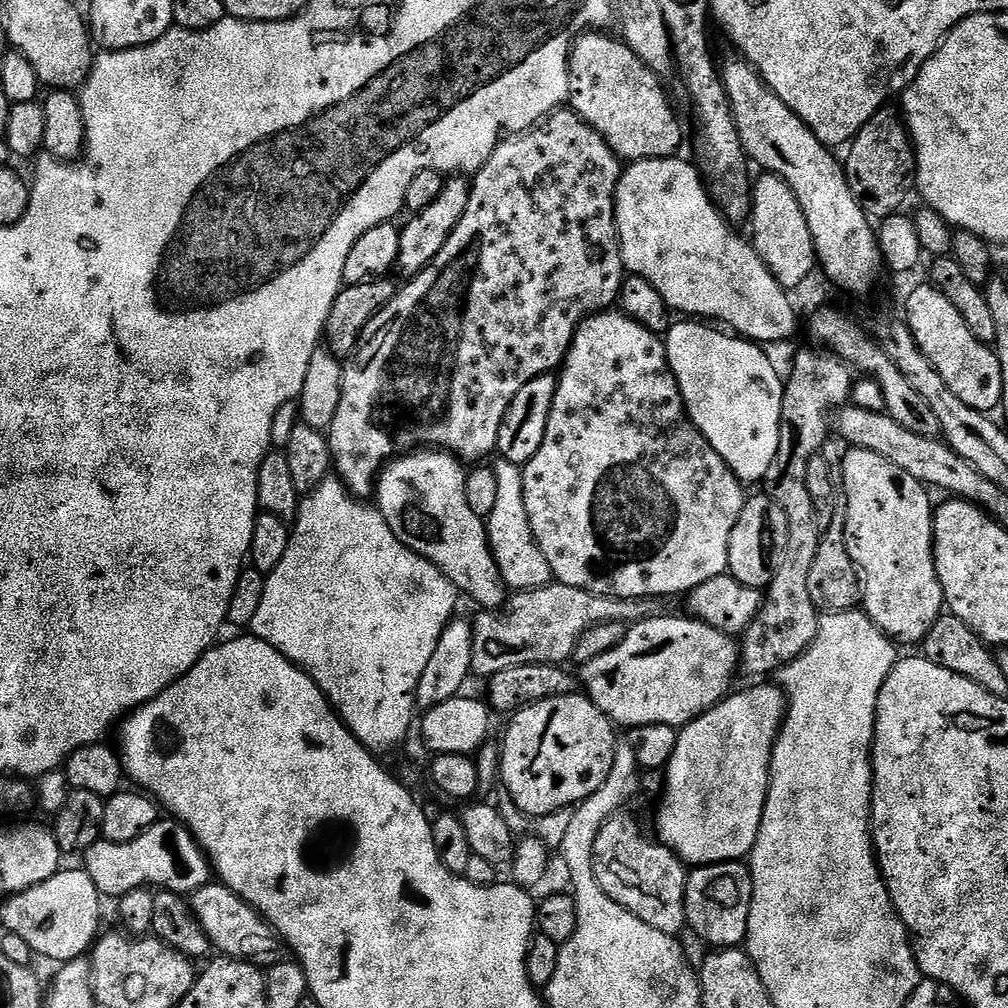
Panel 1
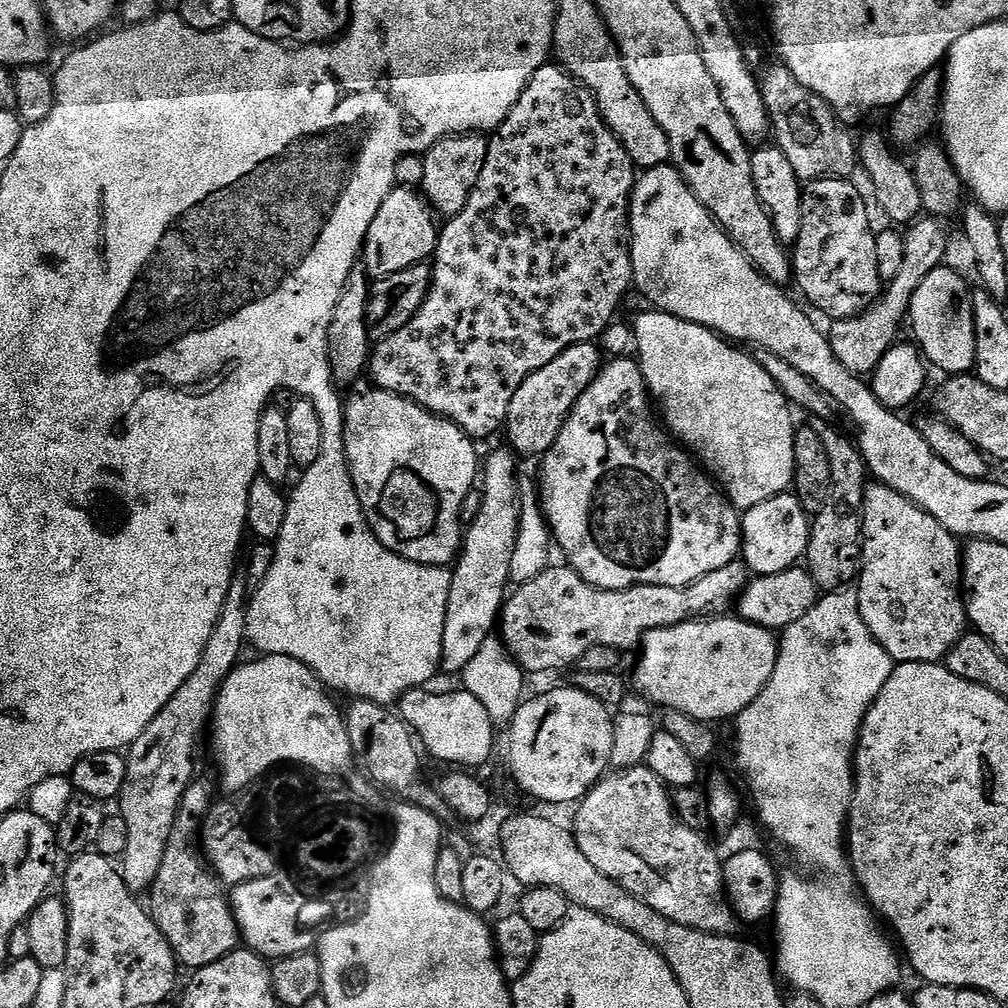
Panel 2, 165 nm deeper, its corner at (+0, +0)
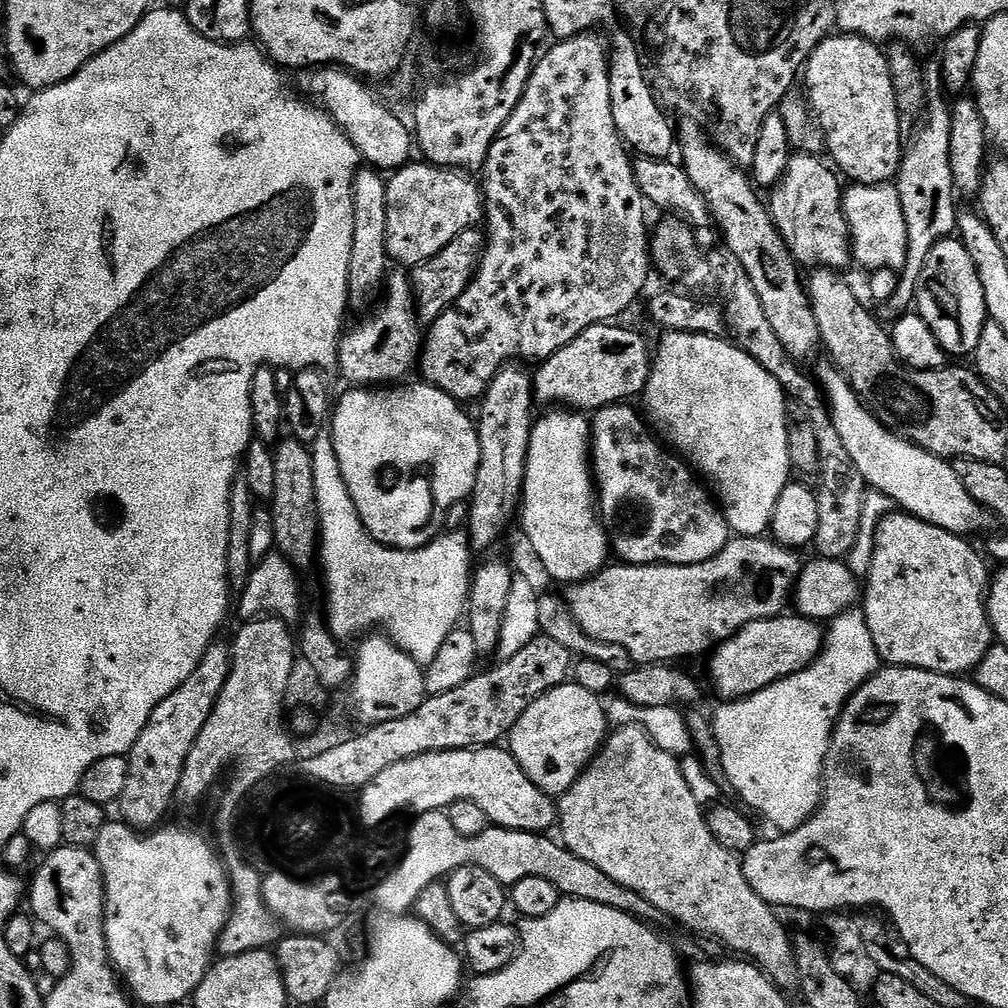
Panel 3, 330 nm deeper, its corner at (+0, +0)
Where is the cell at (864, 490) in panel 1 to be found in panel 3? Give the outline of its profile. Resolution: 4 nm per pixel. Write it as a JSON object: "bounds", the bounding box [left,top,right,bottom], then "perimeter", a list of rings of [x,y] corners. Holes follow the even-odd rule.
{"bounds":[862,510,994,677],"perimeter":[[[893,510],[882,518],[876,528],[872,565],[862,588],[862,611],[870,626],[870,638],[874,638],[874,646],[885,665],[963,677],[992,648],[994,633],[986,607],[990,571],[984,565],[985,557],[980,557],[968,543],[965,537],[955,536],[903,510]]]}

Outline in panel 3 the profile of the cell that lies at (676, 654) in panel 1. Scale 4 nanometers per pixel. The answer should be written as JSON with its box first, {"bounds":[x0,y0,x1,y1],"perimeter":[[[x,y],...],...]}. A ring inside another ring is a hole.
{"bounds":[708,614,825,702],"perimeter":[[[781,614],[750,622],[728,640],[716,645],[708,664],[712,684],[724,702],[743,700],[758,690],[809,668],[824,648],[825,629],[817,621],[799,614]]]}

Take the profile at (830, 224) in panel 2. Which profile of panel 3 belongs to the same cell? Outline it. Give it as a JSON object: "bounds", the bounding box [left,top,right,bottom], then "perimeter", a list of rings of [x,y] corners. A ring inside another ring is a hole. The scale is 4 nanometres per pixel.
{"bounds":[770,151,853,270],"perimeter":[[[797,151],[792,155],[786,174],[770,192],[772,221],[776,223],[797,265],[805,269],[808,267],[808,270],[844,270],[847,264],[853,263],[852,236],[844,217],[844,188],[837,169],[831,163],[823,164],[820,160],[819,155],[806,152]]]}

